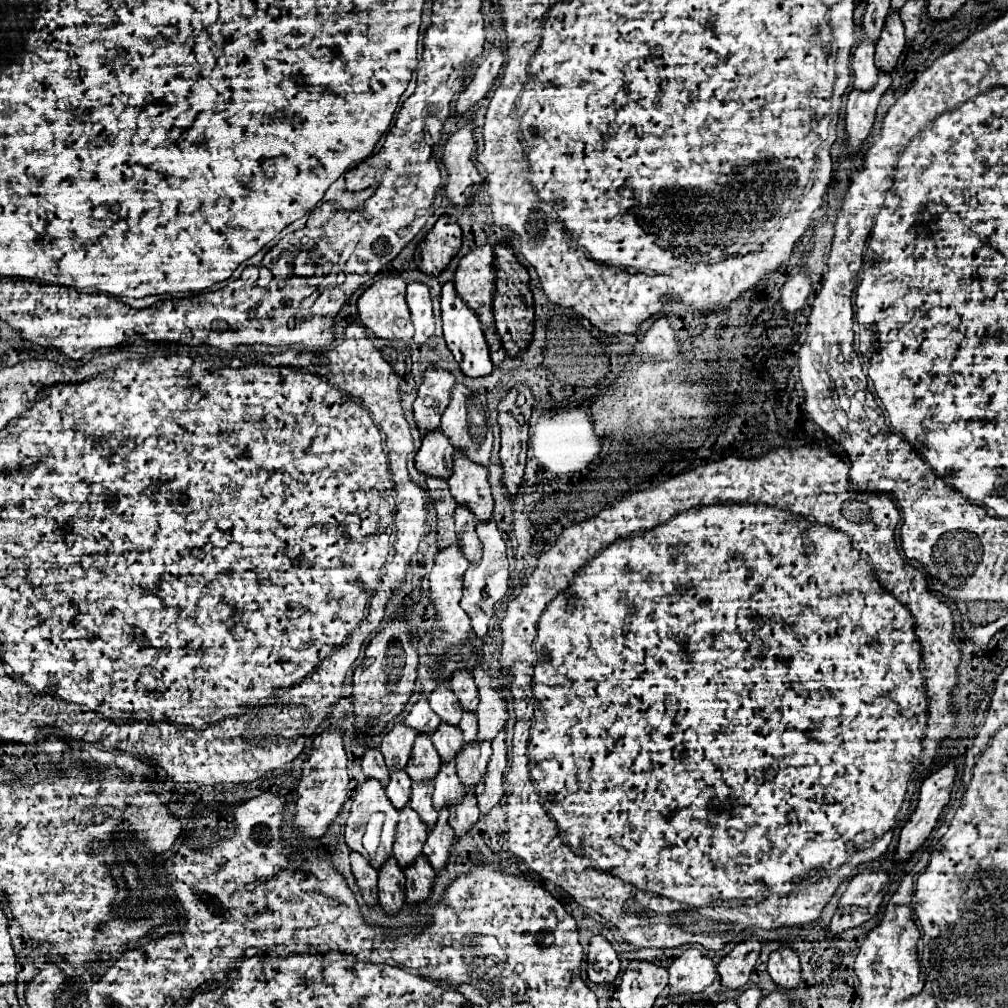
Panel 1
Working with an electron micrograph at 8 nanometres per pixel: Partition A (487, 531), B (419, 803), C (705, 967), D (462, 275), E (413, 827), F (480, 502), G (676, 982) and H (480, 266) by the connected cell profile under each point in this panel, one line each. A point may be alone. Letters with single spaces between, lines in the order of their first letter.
A
B
C G
D H
E
F

